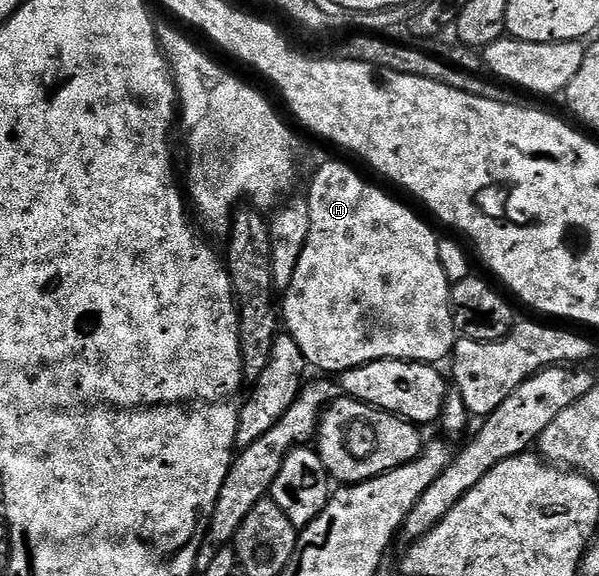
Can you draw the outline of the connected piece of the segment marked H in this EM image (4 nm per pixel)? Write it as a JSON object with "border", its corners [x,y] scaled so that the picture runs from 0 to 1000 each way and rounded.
{"border":[[[553,278],[539,285],[526,299],[519,313],[519,328],[509,333],[516,351],[516,415],[509,418],[509,434],[503,434],[503,448],[496,455],[496,469],[489,474],[489,490],[482,490],[479,505],[469,514],[469,556],[476,564],[477,582],[503,601],[503,615],[513,623],[521,641],[534,639],[534,648],[561,646],[571,649],[631,625],[684,625],[696,632],[731,634],[731,625],[745,627],[760,608],[763,578],[753,550],[753,488],[743,483],[743,469],[736,469],[733,453],[735,411],[691,368],[678,361],[666,347],[658,347],[646,333],[624,326],[613,313],[604,313],[579,285],[564,285]]]}

